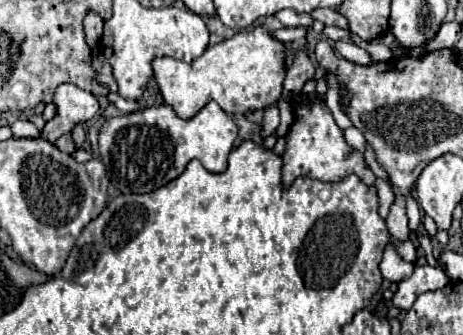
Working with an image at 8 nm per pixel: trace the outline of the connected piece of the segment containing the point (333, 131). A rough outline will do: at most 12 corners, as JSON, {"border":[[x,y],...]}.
{"border":[[290,101],[282,183],[376,175],[346,143],[326,101]]}

